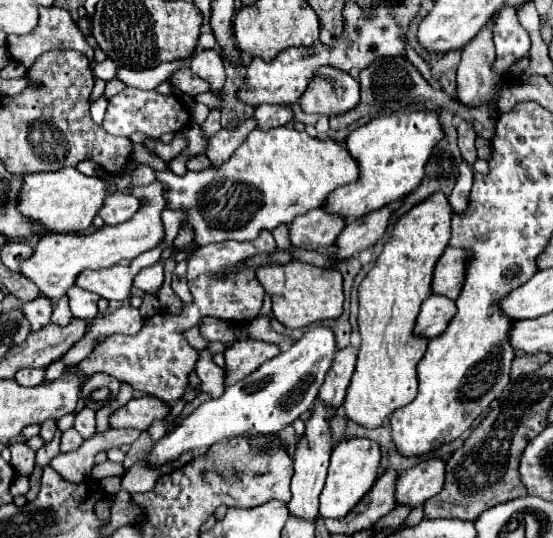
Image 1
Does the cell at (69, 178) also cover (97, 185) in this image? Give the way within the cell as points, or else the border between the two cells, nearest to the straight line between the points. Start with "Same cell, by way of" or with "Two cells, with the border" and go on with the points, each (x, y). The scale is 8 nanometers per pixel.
Same cell, by way of (92, 186)

